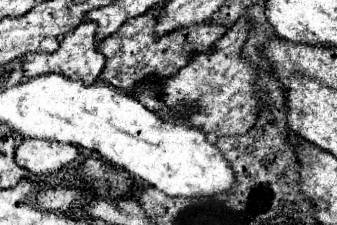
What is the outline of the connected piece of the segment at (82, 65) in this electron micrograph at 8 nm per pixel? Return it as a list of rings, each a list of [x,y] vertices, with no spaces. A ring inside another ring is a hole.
[[[86,20],[82,22],[76,30],[72,30],[68,36],[64,36],[64,40],[60,42],[60,48],[52,54],[42,54],[42,52],[30,52],[26,54],[26,62],[24,62],[24,68],[26,68],[26,76],[32,78],[32,76],[40,76],[40,74],[48,74],[48,72],[64,72],[66,76],[72,76],[72,78],[80,78],[84,80],[84,84],[94,84],[98,80],[98,76],[102,74],[104,70],[104,64],[106,64],[106,58],[102,52],[98,52],[98,44],[96,44],[96,28],[98,24],[92,20]]]

